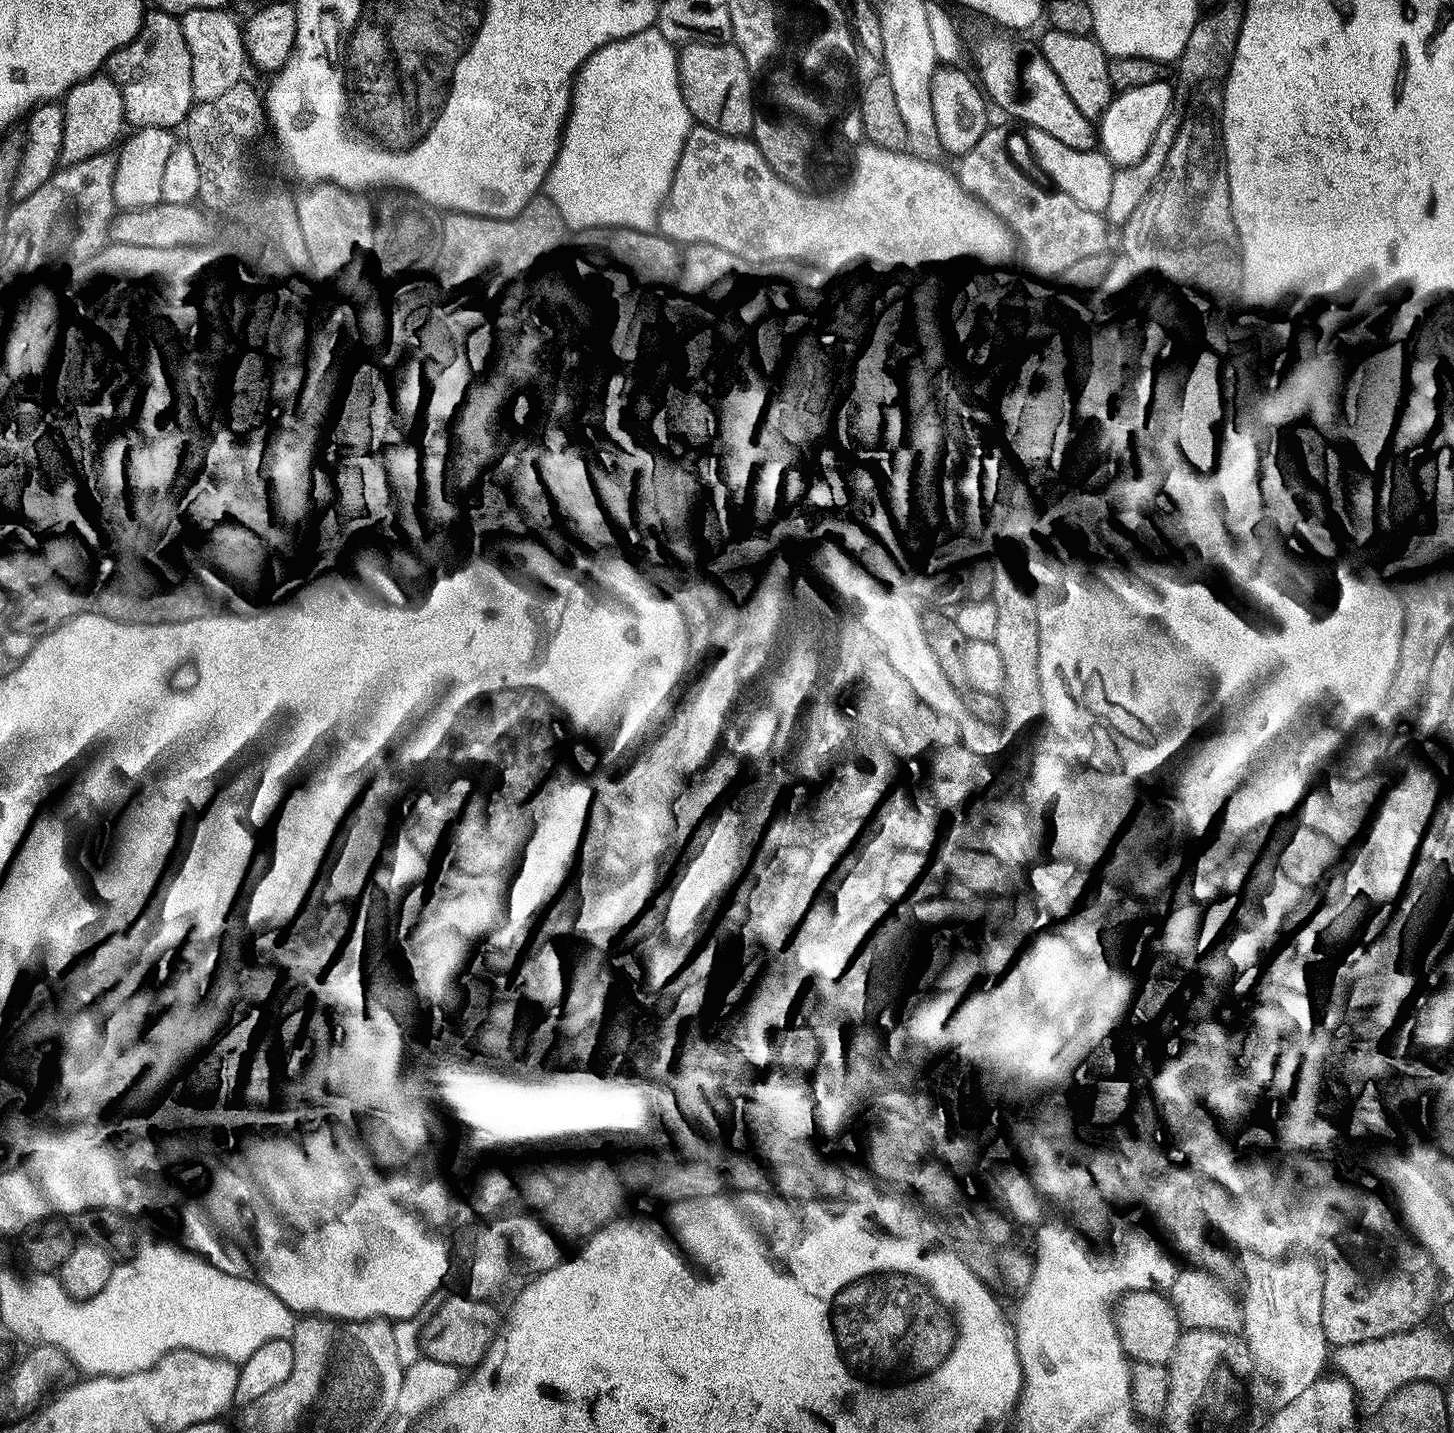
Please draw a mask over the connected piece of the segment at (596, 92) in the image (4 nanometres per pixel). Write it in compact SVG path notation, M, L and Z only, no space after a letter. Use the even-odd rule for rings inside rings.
M653 26L630 34L621 40L611 40L606 46L597 50L580 68L576 83L572 87L572 109L568 112L568 120L564 124L564 135L560 138L560 149L554 158L546 181L546 195L558 206L558 214L562 214L565 225L575 230L584 227L637 228L638 231L655 229L658 224L660 208L668 197L668 191L674 178L674 170L680 161L684 143L688 141L688 132L694 125L694 119L688 112L680 89L679 70L677 68L677 49L666 38L662 38L659 28Z

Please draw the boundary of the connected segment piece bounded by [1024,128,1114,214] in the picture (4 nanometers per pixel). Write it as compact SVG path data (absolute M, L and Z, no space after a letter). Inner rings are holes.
M1028 128L1025 131L1024 140L1028 143L1028 148L1032 151L1034 159L1040 163L1040 168L1053 180L1055 187L1061 192L1070 194L1078 206L1086 206L1086 210L1104 213L1106 202L1110 202L1110 182L1114 166L1108 160L1107 156L1099 150L1074 150L1064 143L1058 142L1058 138L1050 138L1037 128Z

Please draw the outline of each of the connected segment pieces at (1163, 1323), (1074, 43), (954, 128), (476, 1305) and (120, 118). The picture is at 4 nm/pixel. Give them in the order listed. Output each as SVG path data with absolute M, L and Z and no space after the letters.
M1163 1291L1127 1292L1116 1301L1110 1313L1112 1326L1116 1329L1117 1338L1120 1339L1120 1348L1129 1361L1153 1366L1167 1365L1182 1329L1176 1321L1176 1312Z
M1048 30L1038 44L1038 50L1044 55L1046 62L1050 62L1054 74L1058 74L1058 80L1066 86L1066 92L1073 99L1074 106L1078 106L1078 110L1082 110L1088 120L1099 121L1114 95L1108 69L1110 60L1104 47L1092 36L1075 36Z
M940 66L933 74L930 101L933 103L938 140L943 151L953 158L965 156L967 152L974 150L978 138L982 138L984 131L990 127L989 105L986 103L985 93L973 77L972 80L960 66Z
M467 1294L448 1296L436 1309L431 1309L432 1317L424 1324L420 1332L420 1348L423 1359L449 1364L461 1370L471 1370L480 1363L480 1359L488 1353L488 1347L496 1339L502 1327L502 1312L495 1308L495 1303L486 1300L474 1300Z
M97 74L78 82L63 97L64 141L60 159L65 165L77 164L86 158L103 156L121 139L120 131L126 128L124 118L124 95L107 74Z

